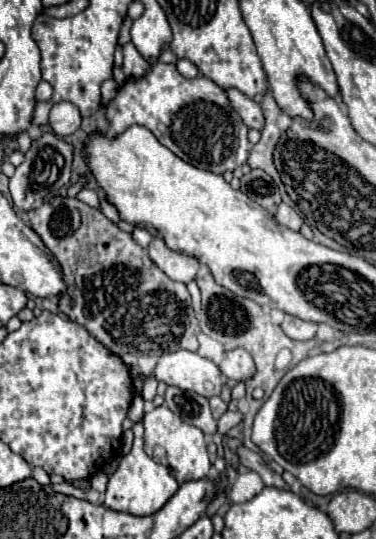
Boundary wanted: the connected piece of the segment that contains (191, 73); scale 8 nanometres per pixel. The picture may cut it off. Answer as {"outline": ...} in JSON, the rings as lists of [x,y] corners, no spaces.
{"outline":[[[179,59],[179,61],[175,63],[175,67],[177,67],[177,71],[179,71],[183,77],[197,77],[197,75],[199,75],[197,67],[195,67],[191,61],[187,61],[187,59]]]}

